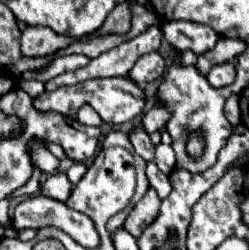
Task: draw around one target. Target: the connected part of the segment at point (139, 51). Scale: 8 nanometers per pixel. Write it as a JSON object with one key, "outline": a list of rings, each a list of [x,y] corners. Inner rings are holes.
{"outline":[[[156,24],[156,26],[152,26],[152,30],[146,30],[144,34],[138,34],[136,38],[100,54],[88,66],[84,66],[76,72],[60,74],[60,76],[48,80],[44,86],[48,92],[52,92],[60,86],[80,84],[80,82],[86,82],[90,78],[126,76],[128,70],[134,66],[134,62],[148,52],[156,52],[160,48],[160,42],[162,42],[162,26]]]}

